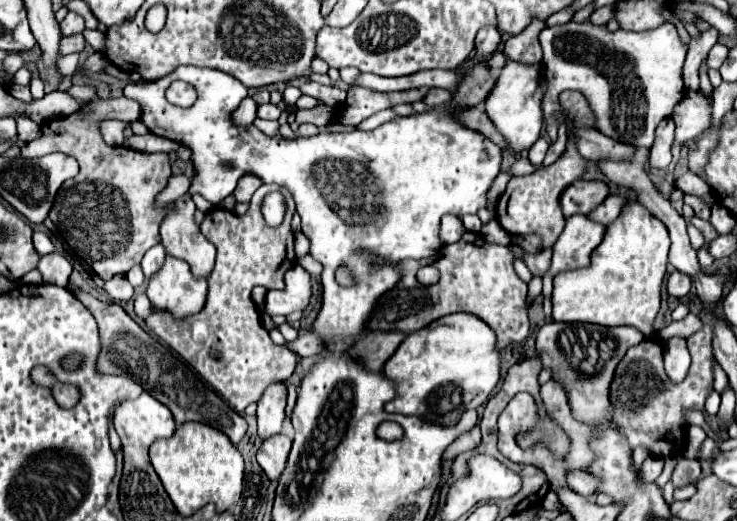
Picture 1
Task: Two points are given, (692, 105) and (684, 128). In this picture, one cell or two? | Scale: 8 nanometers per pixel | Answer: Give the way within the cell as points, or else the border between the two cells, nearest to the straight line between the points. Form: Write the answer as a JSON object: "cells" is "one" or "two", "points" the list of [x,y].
{"cells":"one","points":[[690,117]]}

